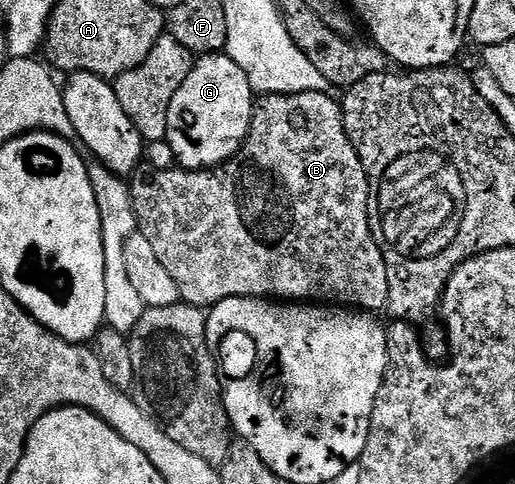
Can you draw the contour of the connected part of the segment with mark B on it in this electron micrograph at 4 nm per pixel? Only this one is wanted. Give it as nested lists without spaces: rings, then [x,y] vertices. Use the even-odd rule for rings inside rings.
[[[300,92],[294,96],[265,96],[263,102],[269,108],[254,111],[253,121],[249,127],[249,136],[245,139],[245,147],[241,149],[239,155],[232,162],[226,163],[224,166],[218,167],[216,170],[170,170],[167,172],[150,171],[150,176],[136,177],[137,185],[133,184],[131,191],[133,194],[133,209],[137,215],[137,231],[143,234],[143,238],[147,238],[147,242],[151,242],[151,250],[155,250],[155,258],[159,258],[159,262],[163,262],[167,274],[171,274],[171,278],[175,278],[175,282],[179,286],[179,294],[184,303],[191,304],[195,308],[202,310],[208,309],[214,304],[218,304],[221,300],[226,300],[232,296],[252,296],[254,298],[280,298],[285,302],[332,302],[337,306],[348,306],[353,310],[364,310],[369,314],[377,314],[388,305],[389,302],[389,283],[387,282],[387,266],[385,259],[381,253],[381,248],[375,242],[373,231],[369,225],[369,179],[363,170],[363,162],[359,158],[359,154],[353,148],[353,143],[349,141],[349,137],[345,135],[345,118],[343,108],[340,103],[337,104],[332,100],[332,95],[324,92]]]

